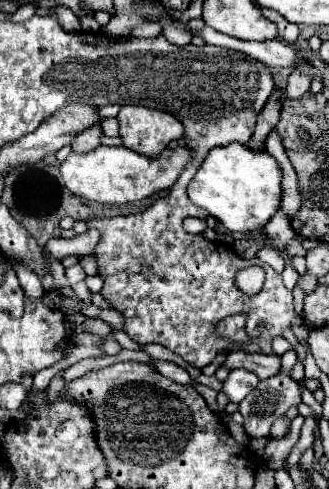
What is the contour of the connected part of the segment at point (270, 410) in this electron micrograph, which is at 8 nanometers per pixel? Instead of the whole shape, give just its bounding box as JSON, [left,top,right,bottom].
[239,351,301,439]

